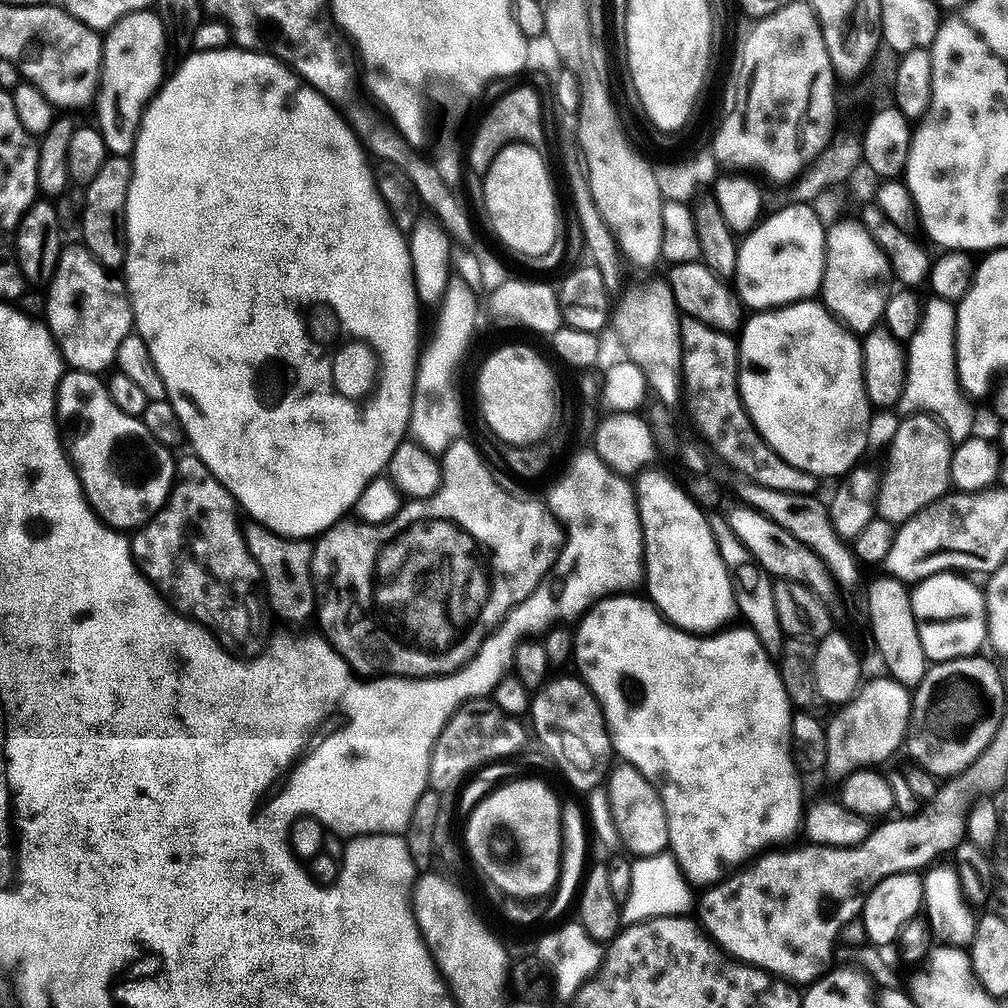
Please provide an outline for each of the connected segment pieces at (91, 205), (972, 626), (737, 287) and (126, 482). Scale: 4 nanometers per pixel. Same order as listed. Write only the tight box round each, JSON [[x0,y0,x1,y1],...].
[[79,155,132,270],[910,571,988,662],[734,203,826,310],[56,370,176,530]]

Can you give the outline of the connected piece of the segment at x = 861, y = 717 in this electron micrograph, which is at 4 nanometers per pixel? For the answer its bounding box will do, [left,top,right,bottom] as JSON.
[824,678,912,782]

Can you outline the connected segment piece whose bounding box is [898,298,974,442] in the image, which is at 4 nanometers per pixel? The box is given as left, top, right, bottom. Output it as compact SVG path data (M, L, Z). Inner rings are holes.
M929 299L923 305L919 328L907 341L908 373L898 408L904 414L927 414L939 420L949 440L959 442L973 435L972 408L956 372L956 308L953 301Z

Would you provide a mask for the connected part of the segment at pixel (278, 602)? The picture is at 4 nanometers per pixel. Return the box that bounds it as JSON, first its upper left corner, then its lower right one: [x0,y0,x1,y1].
[243,522,317,620]

